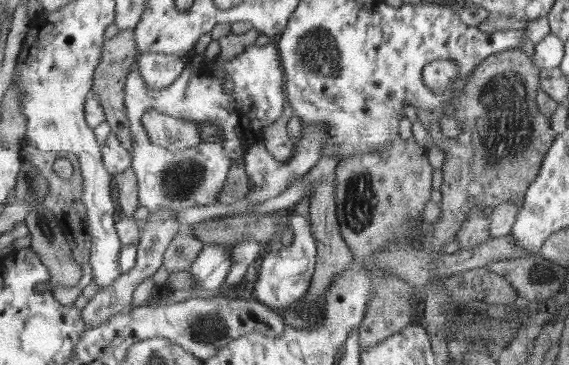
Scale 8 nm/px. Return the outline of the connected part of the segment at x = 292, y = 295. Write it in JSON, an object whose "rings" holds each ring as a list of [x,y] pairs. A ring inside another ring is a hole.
{"rings":[[[288,212],[293,229],[293,242],[279,249],[275,254],[267,252],[261,264],[258,279],[254,284],[257,301],[275,310],[295,308],[310,290],[318,261],[318,243],[313,235],[312,223],[295,212]]]}

